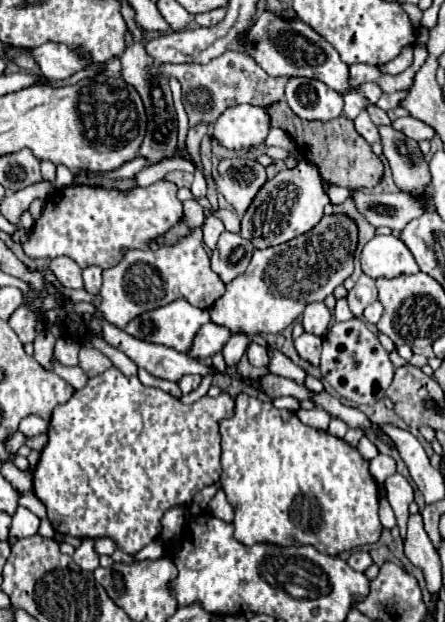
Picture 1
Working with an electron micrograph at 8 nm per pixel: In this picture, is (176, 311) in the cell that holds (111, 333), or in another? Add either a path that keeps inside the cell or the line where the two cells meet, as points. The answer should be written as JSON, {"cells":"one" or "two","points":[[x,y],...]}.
{"cells":"two","points":[[124,329],[126,333],[136,337],[136,339],[150,343],[159,343],[161,346],[171,347],[173,350],[181,351],[182,353],[187,352]]}

